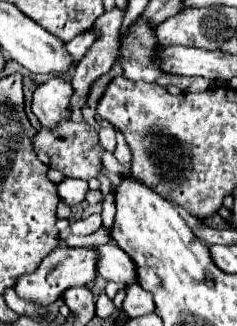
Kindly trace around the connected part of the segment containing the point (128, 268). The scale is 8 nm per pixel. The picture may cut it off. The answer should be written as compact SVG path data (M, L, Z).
M112 237L108 243L95 247L93 251L97 251L97 275L105 277L107 281L119 281L125 285L137 283L135 263L115 245Z

